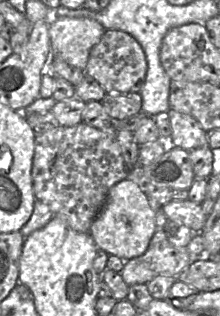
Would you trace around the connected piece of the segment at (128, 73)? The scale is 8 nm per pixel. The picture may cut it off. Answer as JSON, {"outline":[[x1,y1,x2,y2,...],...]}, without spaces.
{"outline":[[106,30,90,52,85,73,95,79,107,94,140,93,145,82,148,64,141,44,129,33]]}

